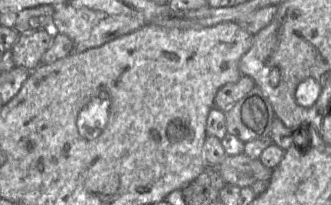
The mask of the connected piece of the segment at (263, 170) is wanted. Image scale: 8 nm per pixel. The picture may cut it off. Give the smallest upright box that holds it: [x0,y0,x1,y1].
[217,153,273,188]

